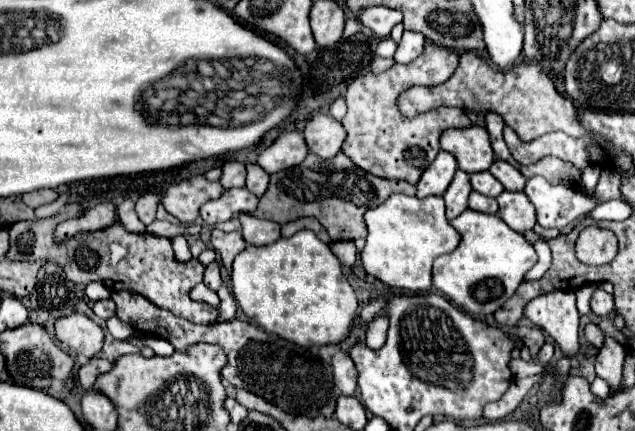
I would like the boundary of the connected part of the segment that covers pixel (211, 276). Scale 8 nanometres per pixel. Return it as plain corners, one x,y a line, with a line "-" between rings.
212,262
206,266
206,272
204,272
204,284
210,288
210,290
218,290
222,286
222,274
220,274
220,266
218,262

